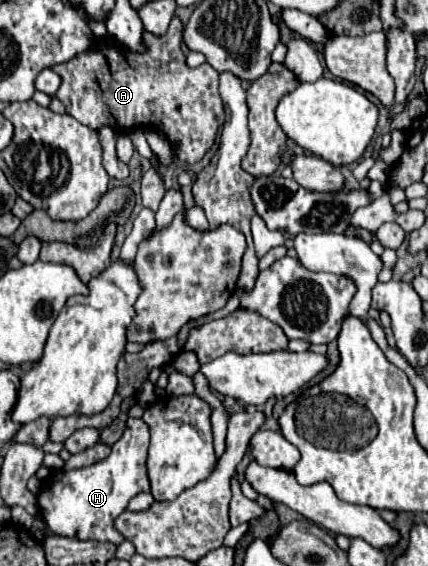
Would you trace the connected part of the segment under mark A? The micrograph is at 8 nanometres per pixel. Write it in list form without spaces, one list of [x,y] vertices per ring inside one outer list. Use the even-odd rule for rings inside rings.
[[[172,18],[170,32],[166,32],[164,36],[154,36],[150,32],[144,32],[148,50],[142,54],[130,52],[116,42],[98,42],[92,50],[76,56],[66,64],[58,64],[52,68],[62,76],[62,86],[58,88],[56,96],[64,102],[66,112],[70,116],[90,126],[92,130],[100,128],[102,124],[108,124],[120,134],[126,134],[132,128],[144,128],[144,126],[156,128],[164,132],[172,142],[180,144],[180,150],[176,154],[180,162],[194,164],[214,144],[218,128],[224,124],[224,106],[218,94],[218,72],[210,68],[210,64],[202,64],[200,68],[188,68],[184,64],[184,54],[180,50],[182,36],[184,36],[182,22],[178,18]]]

